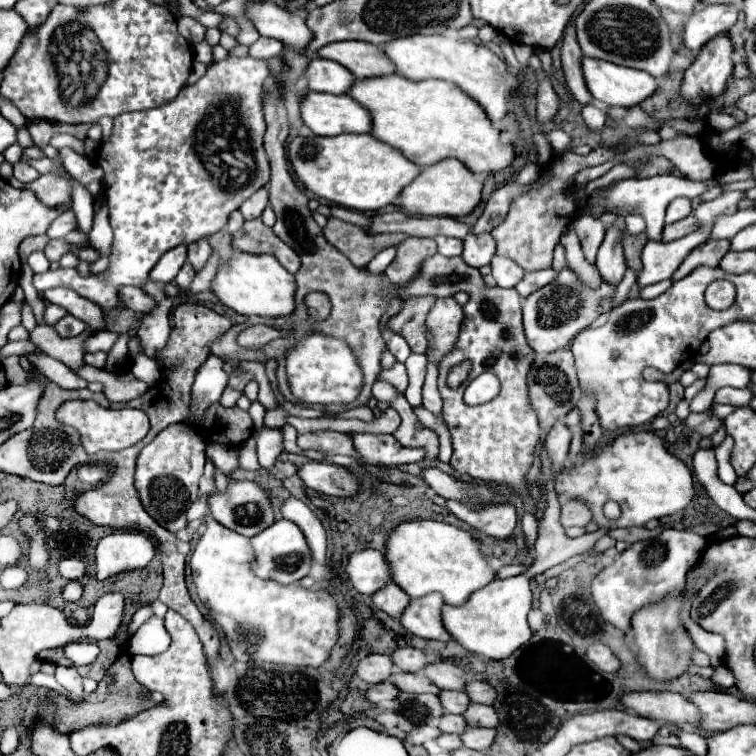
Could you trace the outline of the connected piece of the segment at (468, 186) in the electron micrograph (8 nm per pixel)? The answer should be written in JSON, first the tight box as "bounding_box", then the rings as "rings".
{"bounding_box":[396,158,482,218],"rings":[[[448,158],[422,168],[422,174],[418,174],[418,178],[414,178],[414,182],[410,182],[406,190],[402,190],[396,204],[410,214],[462,218],[470,214],[474,206],[480,202],[480,190],[482,190],[482,182],[460,160]]]}

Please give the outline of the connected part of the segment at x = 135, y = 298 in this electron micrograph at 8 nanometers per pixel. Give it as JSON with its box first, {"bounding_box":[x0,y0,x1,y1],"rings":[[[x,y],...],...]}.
{"bounding_box":[120,286,158,314],"rings":[[[124,286],[120,290],[120,300],[124,302],[126,308],[130,308],[134,312],[140,312],[140,314],[152,312],[158,306],[152,296],[148,296],[146,292],[142,292],[140,288],[134,288],[134,286]]]}

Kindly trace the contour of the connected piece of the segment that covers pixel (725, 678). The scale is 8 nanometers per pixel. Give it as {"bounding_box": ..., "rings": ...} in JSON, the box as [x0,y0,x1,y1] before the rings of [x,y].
{"bounding_box":[712,666,734,688],"rings":[[[718,666],[714,670],[714,674],[712,674],[712,682],[720,684],[724,688],[730,688],[730,686],[734,686],[734,676],[732,676],[732,672],[726,666]]]}

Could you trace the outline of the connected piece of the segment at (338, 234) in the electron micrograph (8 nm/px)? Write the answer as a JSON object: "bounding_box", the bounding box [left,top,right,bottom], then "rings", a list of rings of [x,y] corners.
{"bounding_box":[322,218,408,268],"rings":[[[330,218],[326,228],[322,230],[322,234],[334,248],[338,248],[358,268],[366,268],[368,262],[380,250],[390,248],[390,246],[398,246],[398,242],[404,242],[408,238],[408,234],[368,236],[358,226],[342,222],[338,218]]]}

